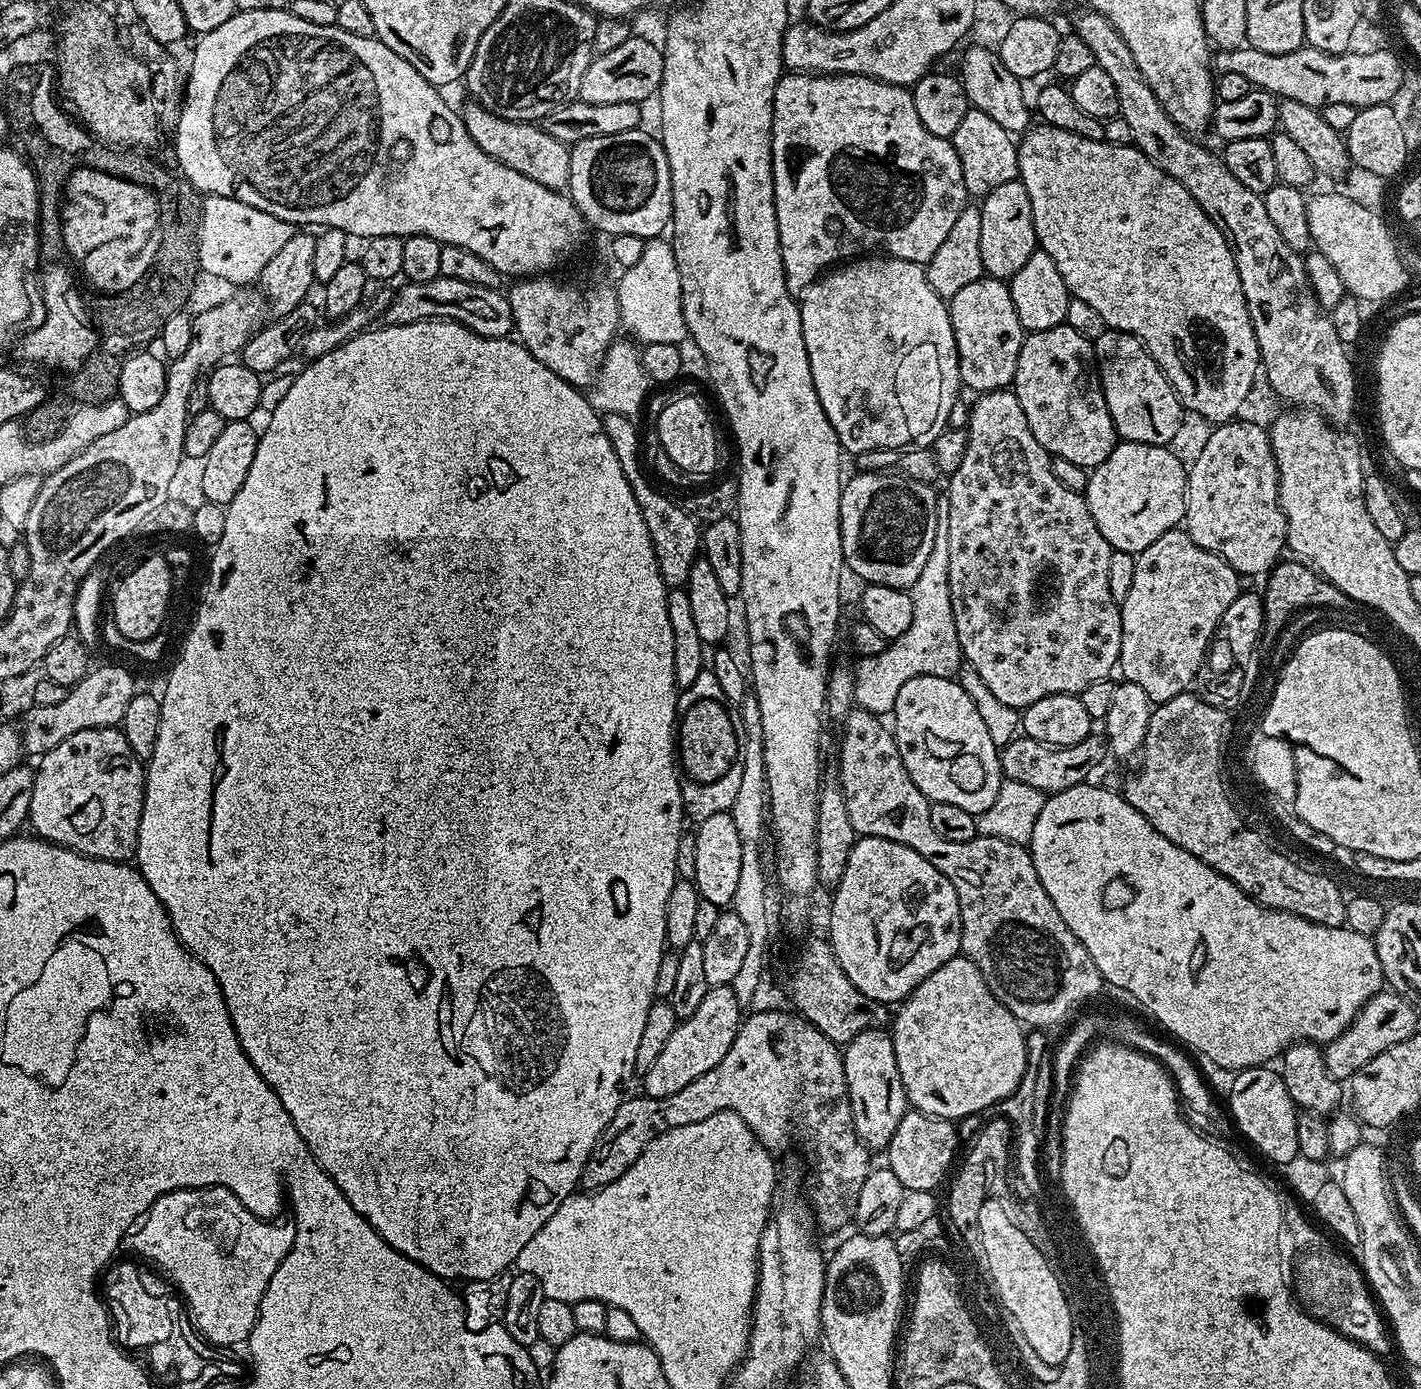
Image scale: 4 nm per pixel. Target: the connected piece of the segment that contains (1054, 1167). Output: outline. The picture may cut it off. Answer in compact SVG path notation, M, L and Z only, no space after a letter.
M1092 1012L1089 1016L1079 1016L1077 1015L1071 1021L1071 1024L1073 1023L1072 1029L1061 1038L1057 1048L1055 1045L1050 1056L1052 1097L1048 1100L1048 1117L1045 1120L1043 1117L1042 1120L1042 1172L1045 1177L1054 1176L1056 1179L1060 1179L1056 1172L1061 1175L1064 1165L1064 1109L1074 1083L1074 1073L1088 1049L1093 1047L1101 1038L1107 1038L1109 1041L1127 1048L1133 1048L1157 1060L1166 1069L1168 1075L1172 1077L1172 1082L1176 1085L1176 1095L1181 1105L1189 1113L1192 1111L1194 1115L1201 1116L1206 1123L1213 1124L1216 1128L1229 1127L1229 1117L1225 1115L1222 1108L1222 1113L1220 1113L1220 1108L1216 1105L1217 1097L1214 1095L1205 1073L1201 1069L1200 1072L1196 1069L1195 1062L1191 1060L1193 1057L1183 1047L1177 1046L1171 1039L1165 1038L1163 1035L1160 1035L1161 1037L1155 1036L1138 1017L1131 1016L1128 1012Z

